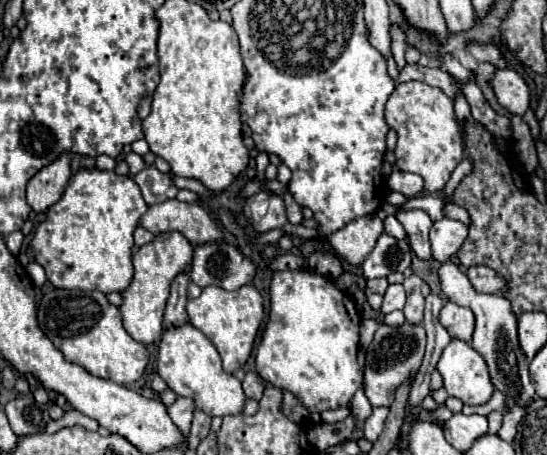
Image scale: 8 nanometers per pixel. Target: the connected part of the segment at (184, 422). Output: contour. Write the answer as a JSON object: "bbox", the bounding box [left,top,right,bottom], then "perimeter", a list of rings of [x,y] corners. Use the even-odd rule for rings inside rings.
{"bbox":[168,397,196,433],"perimeter":[[[178,397],[174,405],[168,407],[168,413],[172,417],[172,421],[184,431],[188,433],[190,431],[190,423],[192,423],[192,415],[196,411],[196,403],[188,397]]]}

